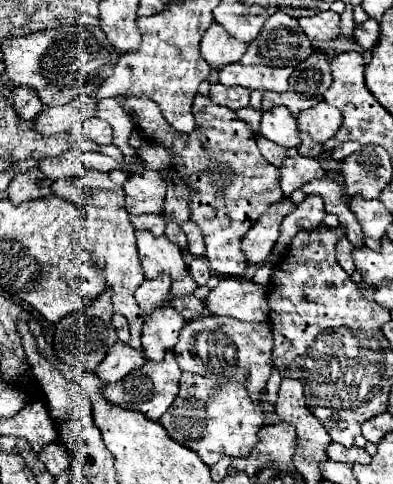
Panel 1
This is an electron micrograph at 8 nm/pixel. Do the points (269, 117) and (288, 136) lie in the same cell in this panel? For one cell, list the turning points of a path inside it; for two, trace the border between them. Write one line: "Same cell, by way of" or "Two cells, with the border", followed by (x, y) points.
Same cell, by way of (279, 126)

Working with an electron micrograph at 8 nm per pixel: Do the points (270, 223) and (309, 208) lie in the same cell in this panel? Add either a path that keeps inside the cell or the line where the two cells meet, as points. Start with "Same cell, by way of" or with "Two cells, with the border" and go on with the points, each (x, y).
Two cells, with the border (270, 259), (270, 253), (273, 251), (276, 241), (280, 236), (280, 225), (282, 224), (284, 217), (286, 215), (289, 215), (297, 206)

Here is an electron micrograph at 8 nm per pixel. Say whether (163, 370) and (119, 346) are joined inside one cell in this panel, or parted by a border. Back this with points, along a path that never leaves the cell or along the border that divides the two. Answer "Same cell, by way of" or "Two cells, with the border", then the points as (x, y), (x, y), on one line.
Two cells, with the border (107, 384), (117, 384), (117, 382), (123, 380), (131, 372), (142, 368), (142, 365), (147, 360)

